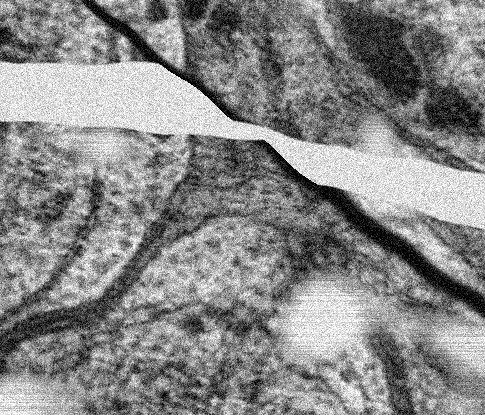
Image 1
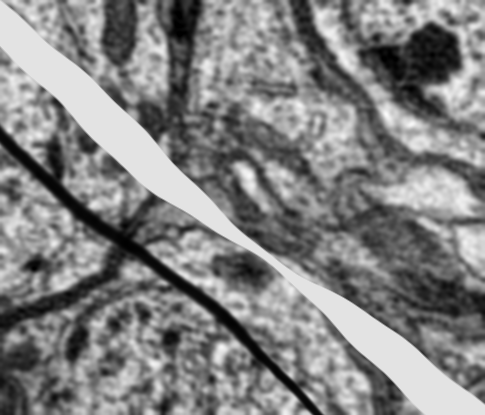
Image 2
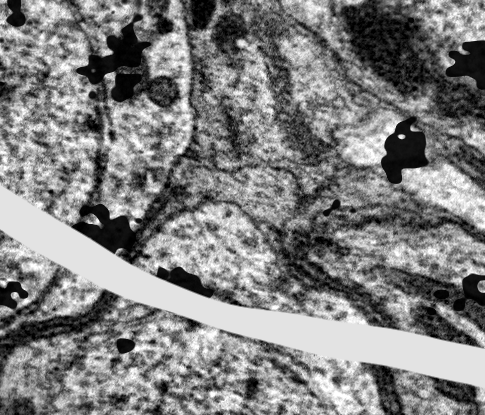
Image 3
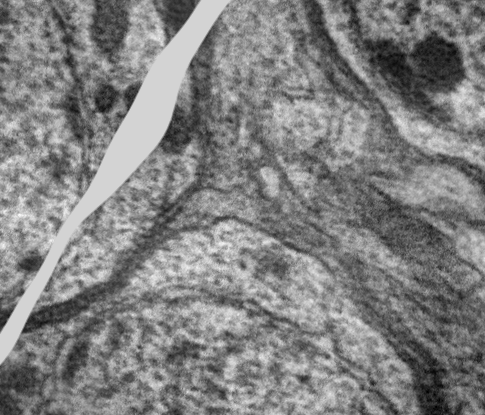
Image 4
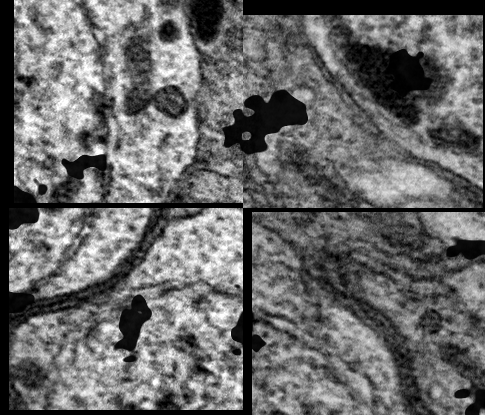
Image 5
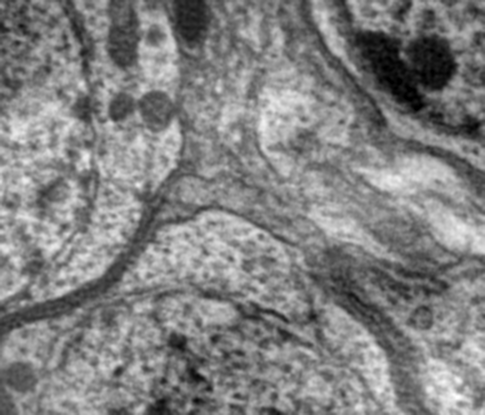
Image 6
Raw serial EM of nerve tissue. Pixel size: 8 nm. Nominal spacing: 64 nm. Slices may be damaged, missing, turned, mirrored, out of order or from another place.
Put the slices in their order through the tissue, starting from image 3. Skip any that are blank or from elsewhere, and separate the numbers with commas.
3, 1, 5, 6, 4, 2

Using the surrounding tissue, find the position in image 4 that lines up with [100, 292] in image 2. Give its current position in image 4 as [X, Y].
[102, 303]

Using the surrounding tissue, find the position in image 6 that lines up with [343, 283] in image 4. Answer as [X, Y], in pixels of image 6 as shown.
[330, 274]

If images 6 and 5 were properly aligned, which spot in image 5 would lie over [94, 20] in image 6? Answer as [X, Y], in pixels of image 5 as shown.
[107, 15]

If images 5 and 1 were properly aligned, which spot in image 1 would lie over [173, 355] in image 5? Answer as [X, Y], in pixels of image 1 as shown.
[162, 382]

